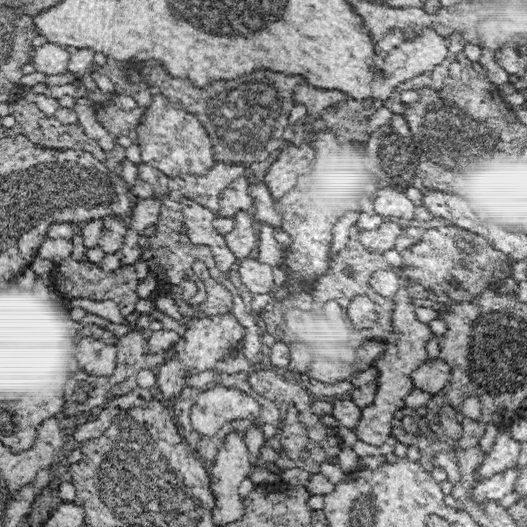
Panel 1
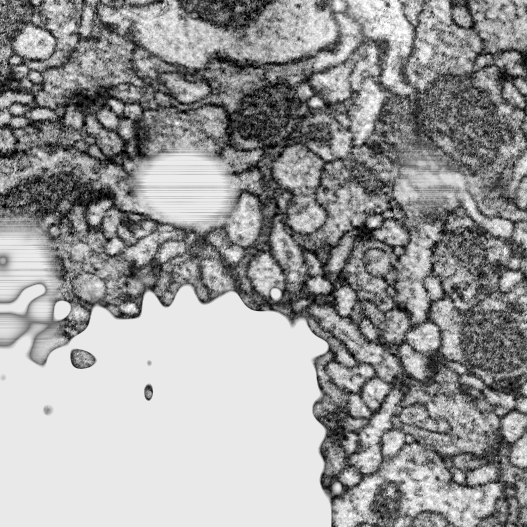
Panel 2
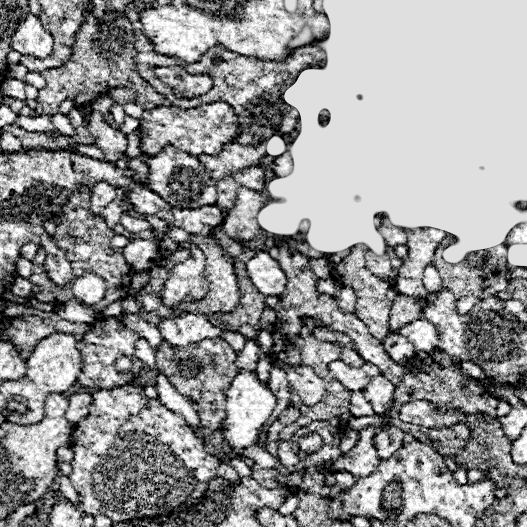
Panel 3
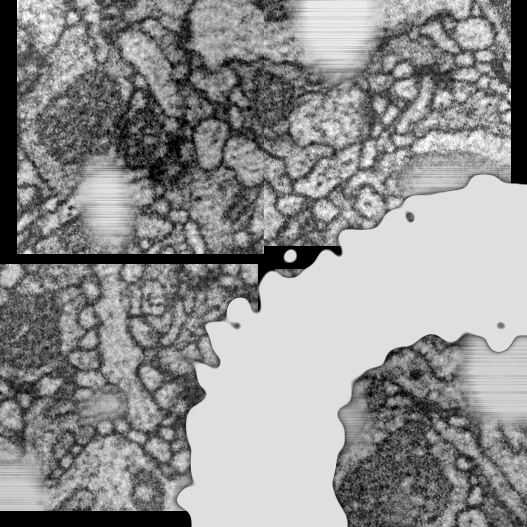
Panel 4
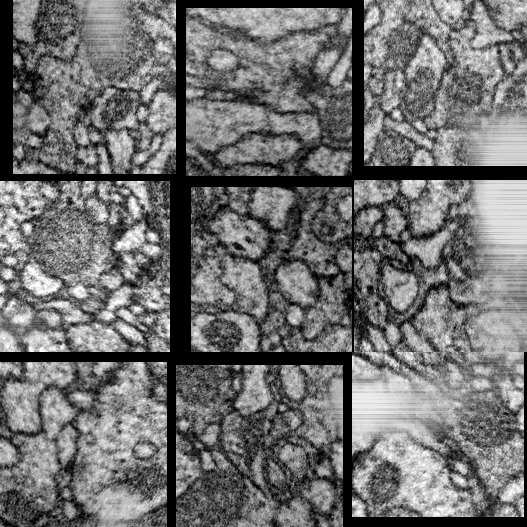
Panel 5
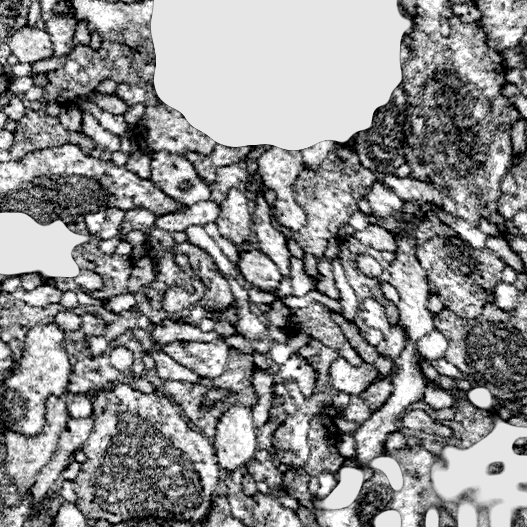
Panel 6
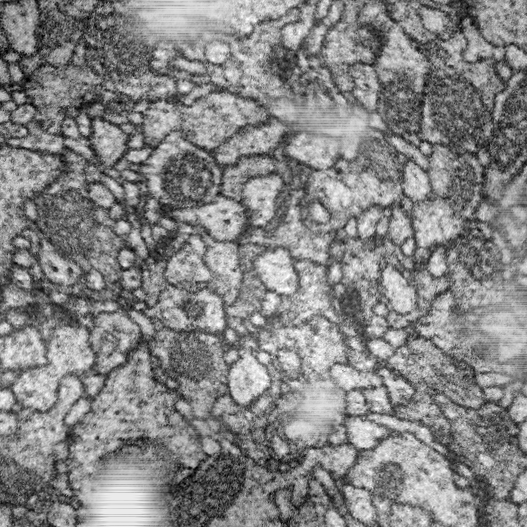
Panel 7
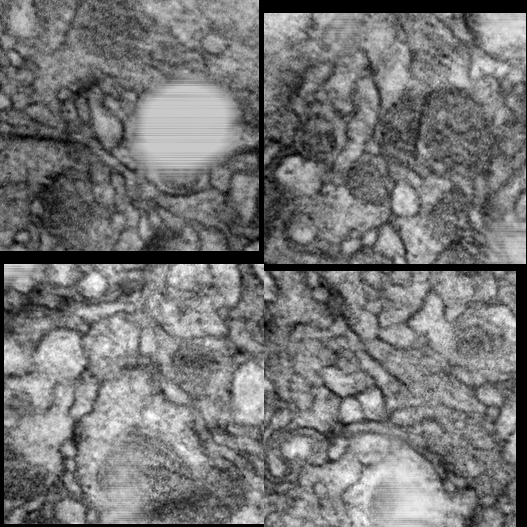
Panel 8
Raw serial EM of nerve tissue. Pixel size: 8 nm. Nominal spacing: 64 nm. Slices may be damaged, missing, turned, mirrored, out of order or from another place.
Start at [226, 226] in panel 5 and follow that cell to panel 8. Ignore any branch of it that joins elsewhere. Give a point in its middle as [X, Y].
[206, 206]

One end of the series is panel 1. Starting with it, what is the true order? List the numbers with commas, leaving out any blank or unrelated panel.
1, 4, 6, 2, 3, 8, 7, 5

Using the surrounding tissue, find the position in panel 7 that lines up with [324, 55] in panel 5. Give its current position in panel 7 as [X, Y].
[288, 33]

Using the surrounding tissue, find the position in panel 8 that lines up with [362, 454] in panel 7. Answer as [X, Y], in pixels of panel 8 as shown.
[361, 469]

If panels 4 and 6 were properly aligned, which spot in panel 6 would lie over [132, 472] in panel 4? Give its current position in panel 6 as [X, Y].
[384, 490]

